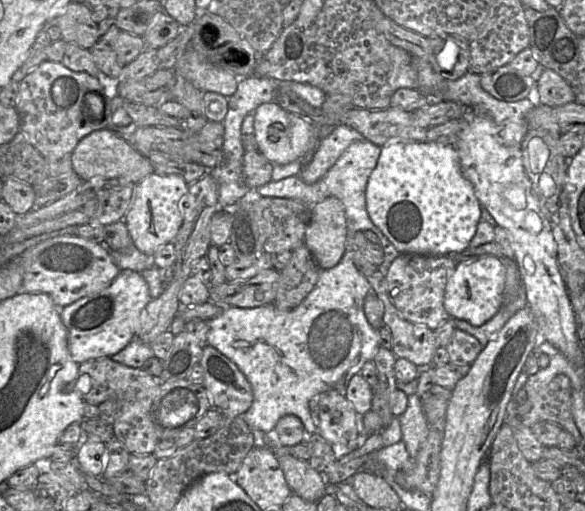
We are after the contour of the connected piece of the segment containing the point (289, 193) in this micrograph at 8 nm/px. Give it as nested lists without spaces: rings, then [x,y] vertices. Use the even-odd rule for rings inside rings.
[[[362,138],[351,143],[327,173],[315,183],[308,184],[299,175],[296,175],[278,181],[270,180],[256,190],[261,196],[297,199],[310,206],[321,202],[327,197],[338,198],[345,208],[348,237],[353,237],[356,232],[364,232],[365,230],[371,230],[377,235],[384,251],[384,261],[377,266],[377,269],[385,276],[400,252],[390,243],[382,231],[373,224],[366,208],[366,185],[371,172],[377,164],[380,151],[380,146]]]

